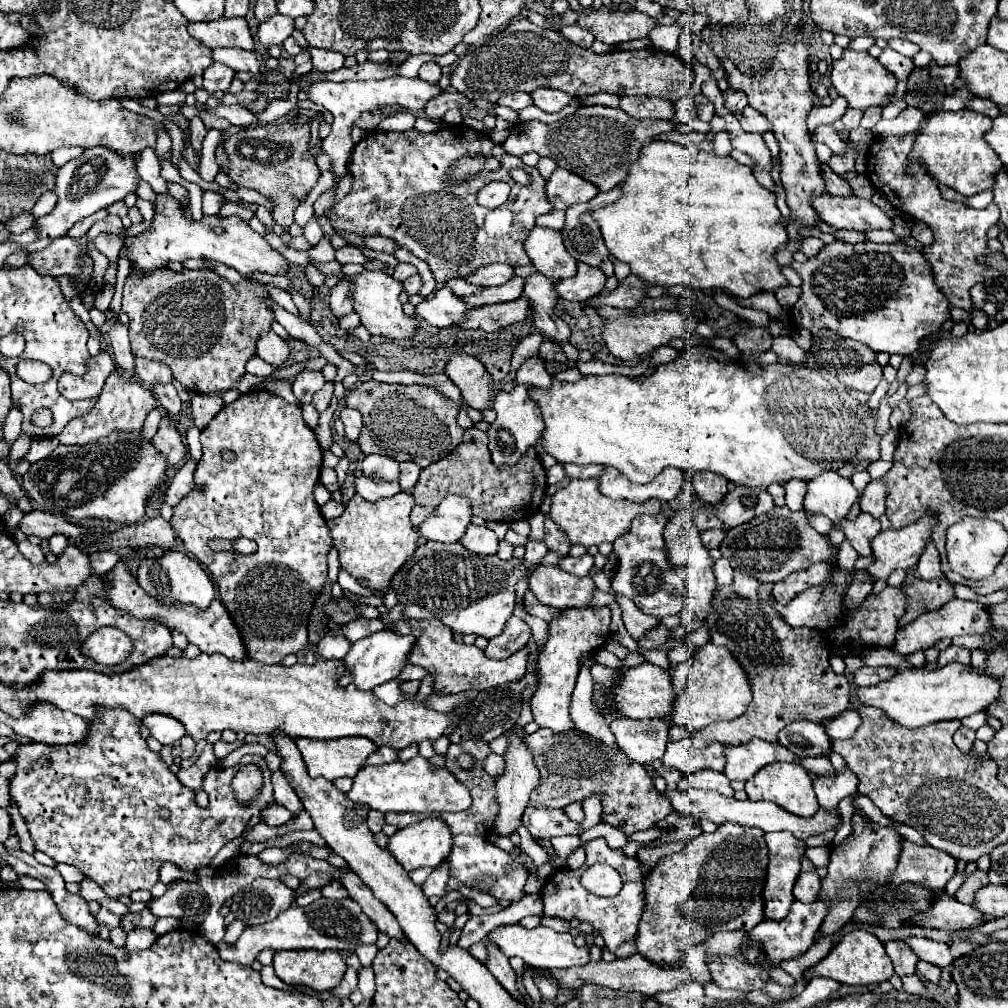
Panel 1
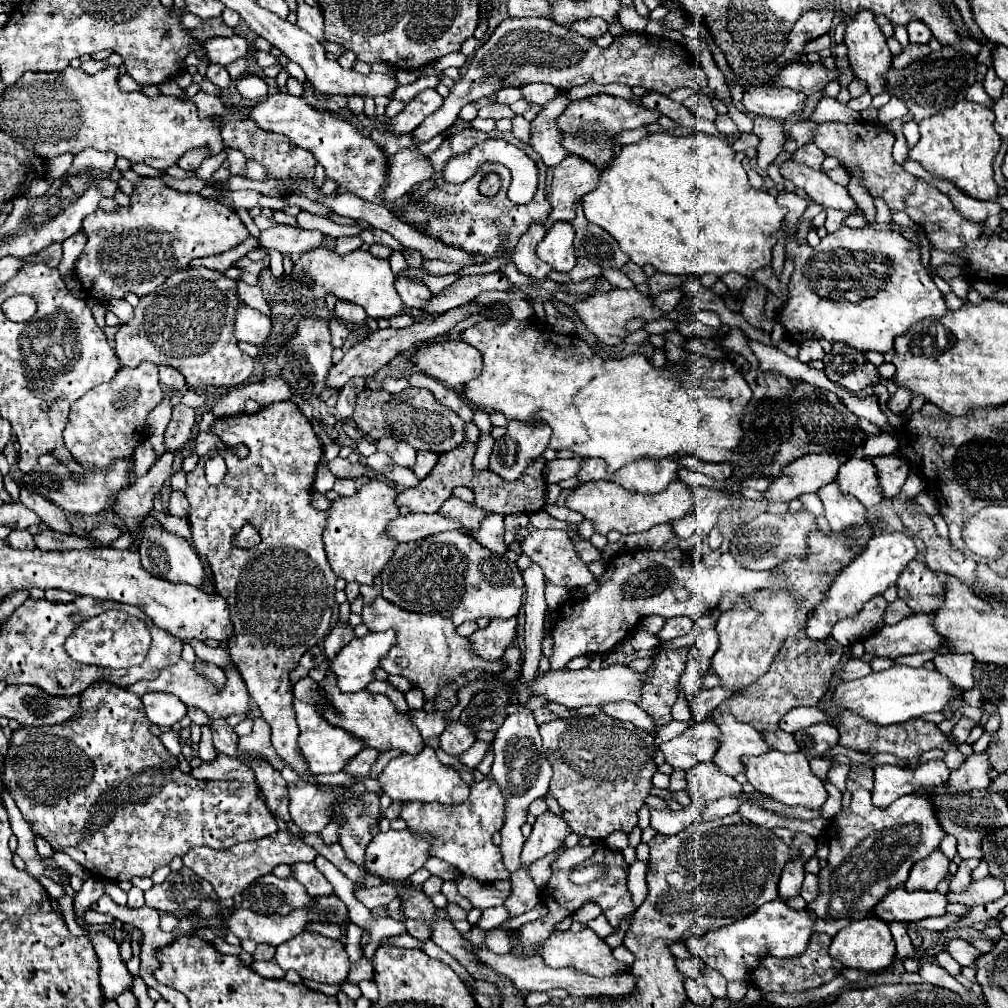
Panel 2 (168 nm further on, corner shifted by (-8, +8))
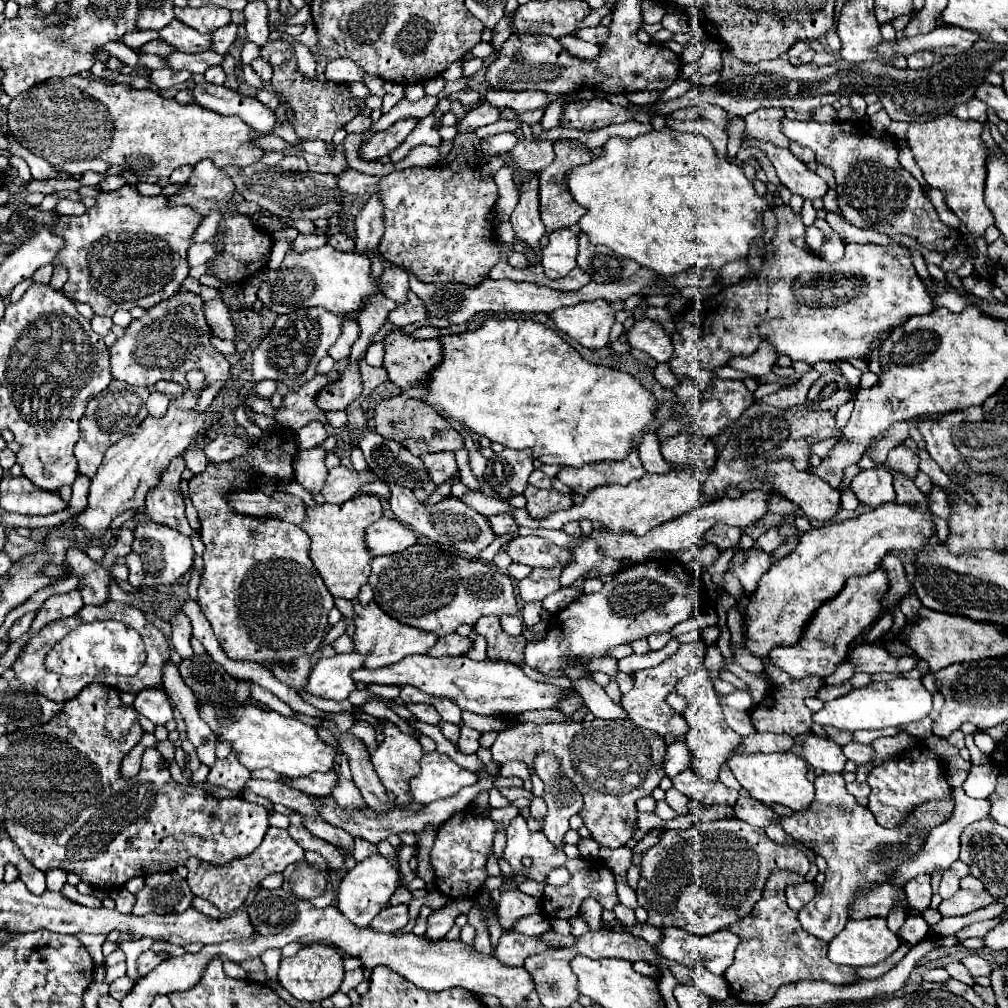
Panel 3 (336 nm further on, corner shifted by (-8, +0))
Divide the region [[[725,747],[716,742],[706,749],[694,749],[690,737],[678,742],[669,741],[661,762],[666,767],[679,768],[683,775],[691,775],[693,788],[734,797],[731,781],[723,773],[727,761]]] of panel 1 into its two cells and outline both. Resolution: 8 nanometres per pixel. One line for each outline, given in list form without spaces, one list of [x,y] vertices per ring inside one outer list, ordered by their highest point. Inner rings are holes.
[[[690,737],[667,742],[666,751],[661,758],[662,765],[679,768],[683,775],[694,775],[700,770],[723,772],[726,766],[725,744],[716,742],[706,749],[694,749]]]
[[[700,770],[691,777],[692,787],[699,790],[715,791],[726,797],[734,797],[730,779],[717,770]]]

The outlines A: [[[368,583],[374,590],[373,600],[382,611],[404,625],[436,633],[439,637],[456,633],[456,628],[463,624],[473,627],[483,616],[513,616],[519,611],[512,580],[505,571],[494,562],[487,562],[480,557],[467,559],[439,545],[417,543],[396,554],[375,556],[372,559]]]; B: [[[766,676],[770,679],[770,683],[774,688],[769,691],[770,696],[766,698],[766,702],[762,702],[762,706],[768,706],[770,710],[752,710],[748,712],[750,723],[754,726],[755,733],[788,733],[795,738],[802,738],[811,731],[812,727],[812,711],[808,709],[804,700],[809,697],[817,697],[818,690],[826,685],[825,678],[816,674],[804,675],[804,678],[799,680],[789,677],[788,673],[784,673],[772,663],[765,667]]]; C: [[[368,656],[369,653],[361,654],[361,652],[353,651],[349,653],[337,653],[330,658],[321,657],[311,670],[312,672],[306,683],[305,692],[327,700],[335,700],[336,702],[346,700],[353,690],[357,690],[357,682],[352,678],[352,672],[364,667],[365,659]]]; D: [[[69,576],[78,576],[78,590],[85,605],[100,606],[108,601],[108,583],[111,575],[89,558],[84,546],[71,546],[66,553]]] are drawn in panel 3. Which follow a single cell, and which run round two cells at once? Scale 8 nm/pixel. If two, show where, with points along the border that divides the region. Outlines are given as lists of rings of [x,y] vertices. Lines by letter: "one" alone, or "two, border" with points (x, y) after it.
A: one
B: one
C: one
D: one

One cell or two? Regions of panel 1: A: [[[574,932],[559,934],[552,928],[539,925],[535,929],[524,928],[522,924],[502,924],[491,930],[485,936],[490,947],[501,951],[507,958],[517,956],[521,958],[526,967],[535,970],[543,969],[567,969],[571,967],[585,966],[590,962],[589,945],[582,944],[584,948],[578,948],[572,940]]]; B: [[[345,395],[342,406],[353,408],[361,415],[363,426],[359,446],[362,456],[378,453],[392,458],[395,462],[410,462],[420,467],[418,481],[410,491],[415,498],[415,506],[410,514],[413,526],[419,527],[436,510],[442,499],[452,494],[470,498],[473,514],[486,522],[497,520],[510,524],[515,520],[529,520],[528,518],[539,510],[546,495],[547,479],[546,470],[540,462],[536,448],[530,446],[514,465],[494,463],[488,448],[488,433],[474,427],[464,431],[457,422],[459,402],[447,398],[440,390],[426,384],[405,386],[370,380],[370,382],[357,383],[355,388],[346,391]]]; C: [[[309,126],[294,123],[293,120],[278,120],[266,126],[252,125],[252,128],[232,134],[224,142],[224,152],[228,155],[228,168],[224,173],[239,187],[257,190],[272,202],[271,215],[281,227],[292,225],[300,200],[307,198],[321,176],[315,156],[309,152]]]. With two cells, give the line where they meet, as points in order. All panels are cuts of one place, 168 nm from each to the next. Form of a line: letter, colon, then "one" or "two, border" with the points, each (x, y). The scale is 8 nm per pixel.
A: one
B: two, border (465, 431), (461, 442), (450, 453), (421, 469)
C: one

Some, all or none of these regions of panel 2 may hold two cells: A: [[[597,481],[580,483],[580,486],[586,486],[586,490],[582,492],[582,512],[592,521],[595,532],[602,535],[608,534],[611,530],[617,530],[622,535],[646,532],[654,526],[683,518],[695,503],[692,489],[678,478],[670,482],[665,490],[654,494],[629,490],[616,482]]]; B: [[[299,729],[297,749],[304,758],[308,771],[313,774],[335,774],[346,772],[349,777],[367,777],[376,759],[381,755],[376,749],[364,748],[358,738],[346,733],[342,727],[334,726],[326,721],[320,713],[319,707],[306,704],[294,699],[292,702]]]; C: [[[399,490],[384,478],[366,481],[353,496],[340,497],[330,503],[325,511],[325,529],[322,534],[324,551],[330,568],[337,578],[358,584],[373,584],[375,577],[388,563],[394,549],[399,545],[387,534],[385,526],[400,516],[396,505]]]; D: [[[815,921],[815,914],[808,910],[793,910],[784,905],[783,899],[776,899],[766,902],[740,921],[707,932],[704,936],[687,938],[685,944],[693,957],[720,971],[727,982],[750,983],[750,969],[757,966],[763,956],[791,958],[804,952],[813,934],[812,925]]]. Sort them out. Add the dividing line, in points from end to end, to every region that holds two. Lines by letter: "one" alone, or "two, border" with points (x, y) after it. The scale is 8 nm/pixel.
A: one
B: two, border (364, 748), (360, 749), (341, 770)
C: one
D: one

